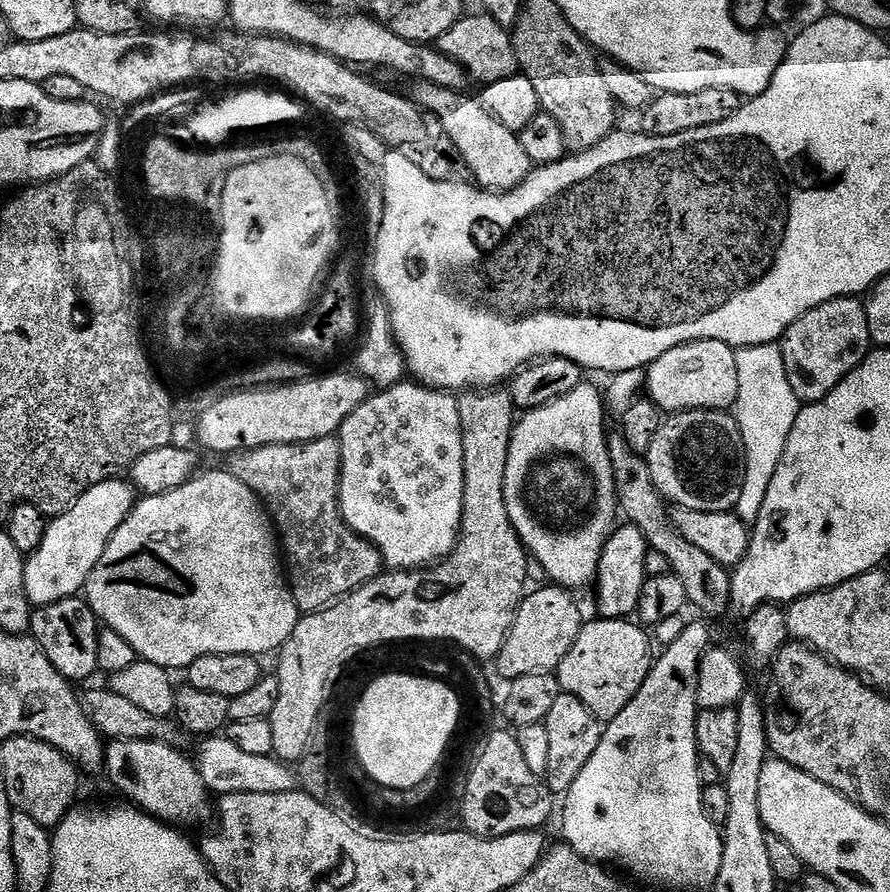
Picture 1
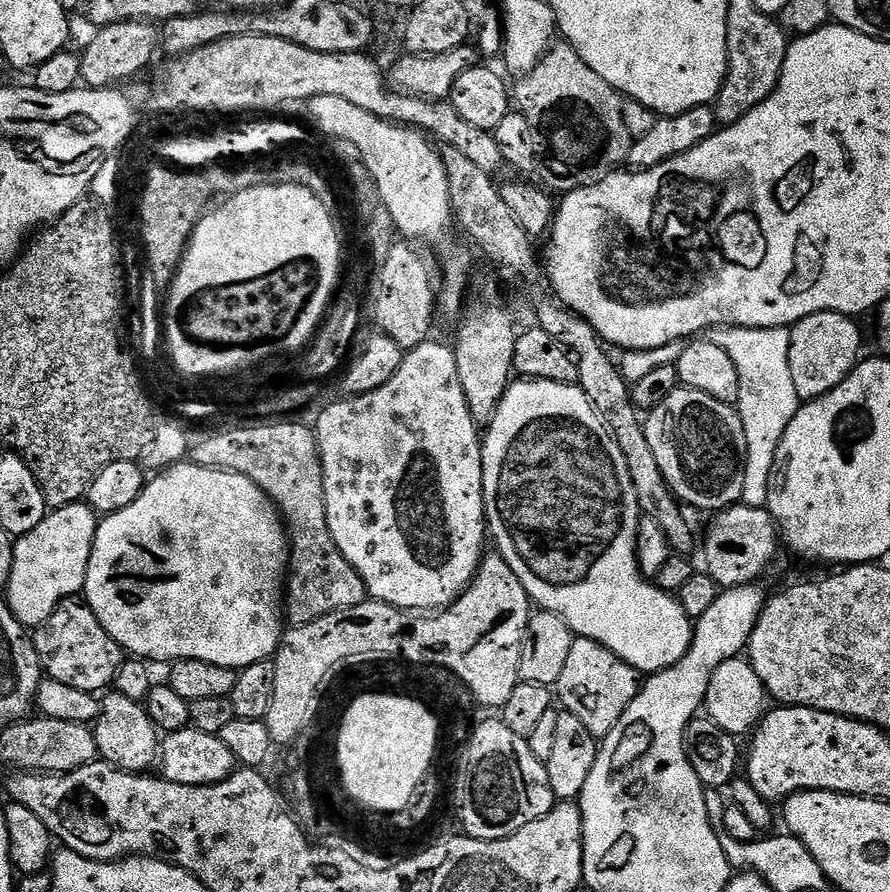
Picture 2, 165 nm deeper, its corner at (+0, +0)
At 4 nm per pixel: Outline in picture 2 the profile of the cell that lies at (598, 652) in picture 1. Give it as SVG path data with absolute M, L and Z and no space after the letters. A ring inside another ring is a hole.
M582 636L573 639L562 678L558 678L554 685L554 696L563 711L580 719L586 730L590 730L590 734L603 738L610 734L610 730L614 730L614 726L618 726L622 714L626 714L630 702L634 702L634 698L640 693L641 683L641 673L618 658L618 654L614 654L597 640Z

